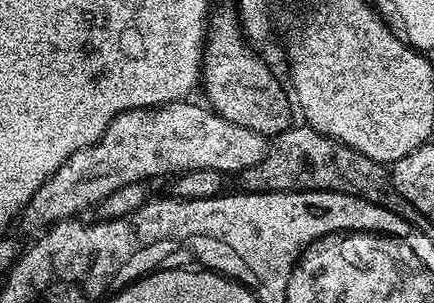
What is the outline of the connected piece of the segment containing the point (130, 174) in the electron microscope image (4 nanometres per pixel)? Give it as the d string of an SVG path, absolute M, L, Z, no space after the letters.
M190 99L175 100L172 105L164 105L153 111L132 109L128 113L110 122L104 135L92 145L85 145L76 155L68 155L64 163L47 179L32 195L32 199L22 208L20 222L26 229L43 230L59 221L77 218L86 208L97 207L101 201L108 199L112 191L120 191L120 187L128 187L128 183L153 182L153 177L164 173L177 175L187 169L215 169L224 175L240 175L248 167L254 167L264 159L268 152L268 138L256 131L248 131L248 127L240 127L236 123L228 123L220 114L205 104L193 105Z

